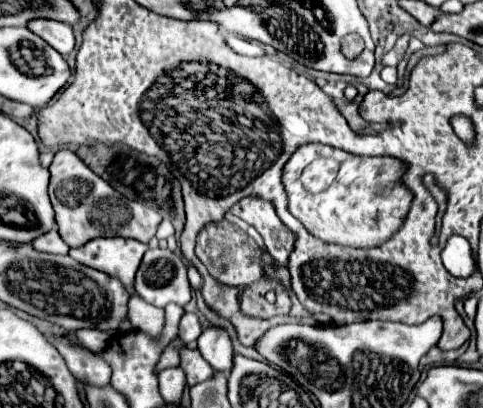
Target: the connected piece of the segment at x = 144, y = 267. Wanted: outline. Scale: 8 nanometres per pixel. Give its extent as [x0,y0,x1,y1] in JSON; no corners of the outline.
[134,249,192,307]

